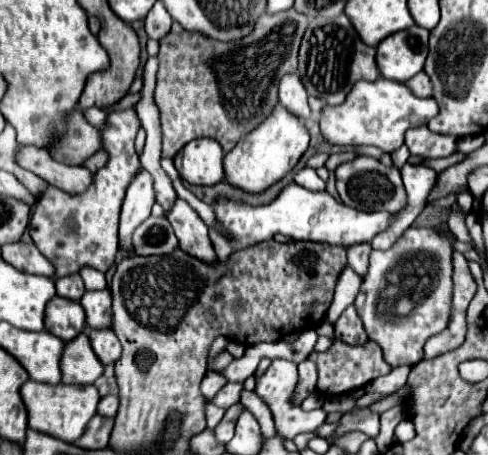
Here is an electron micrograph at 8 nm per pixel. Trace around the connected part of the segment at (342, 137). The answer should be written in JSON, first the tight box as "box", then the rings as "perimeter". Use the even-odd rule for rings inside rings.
{"box":[321,78,439,154],"perimeter":[[[379,78],[375,82],[357,82],[341,106],[325,106],[321,112],[321,134],[331,144],[365,144],[391,154],[403,144],[403,136],[409,128],[427,126],[437,114],[439,104],[433,98],[417,98],[405,84]]]}

